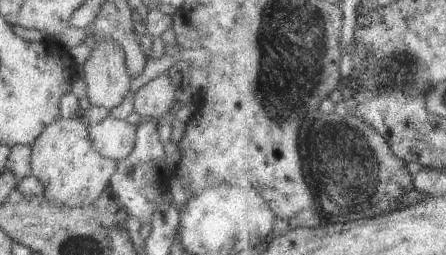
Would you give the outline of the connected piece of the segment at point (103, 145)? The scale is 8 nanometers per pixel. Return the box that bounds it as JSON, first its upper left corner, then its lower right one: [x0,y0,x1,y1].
[86,116,137,161]

